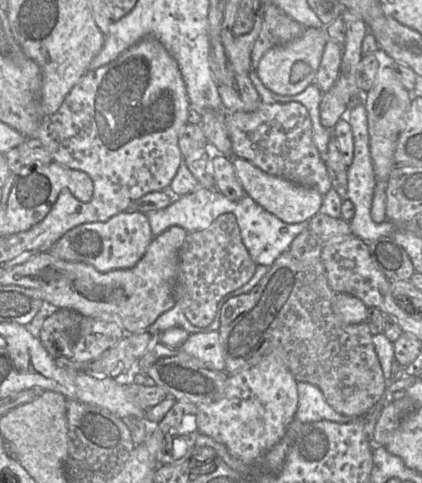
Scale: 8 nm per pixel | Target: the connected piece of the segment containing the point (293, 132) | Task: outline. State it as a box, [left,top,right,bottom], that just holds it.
[226,103,332,196]

